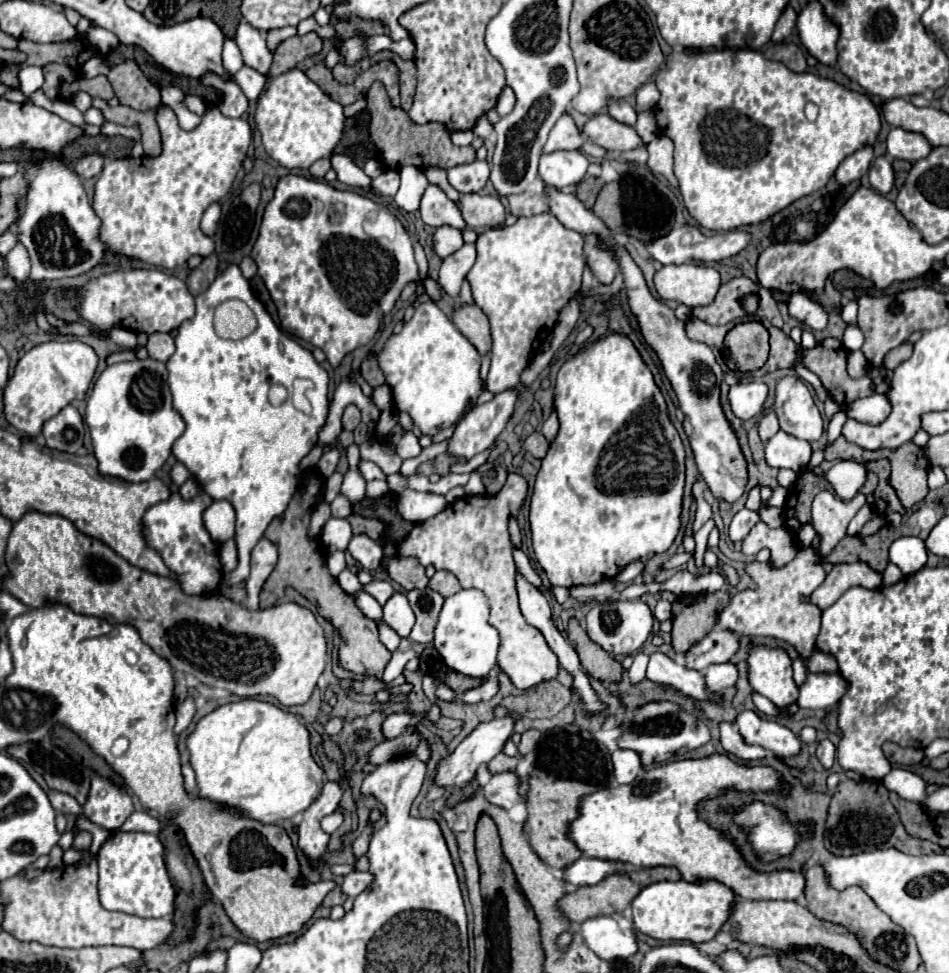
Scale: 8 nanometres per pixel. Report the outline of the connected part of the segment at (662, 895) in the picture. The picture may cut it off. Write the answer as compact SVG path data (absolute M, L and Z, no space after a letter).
M660 881L640 891L632 901L632 915L636 929L654 939L704 943L716 937L722 925L730 919L732 907L736 907L736 893L718 881Z

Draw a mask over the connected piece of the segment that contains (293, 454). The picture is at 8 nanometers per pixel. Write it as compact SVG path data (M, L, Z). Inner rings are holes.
M230 265L216 281L196 297L196 315L194 319L184 321L178 327L176 333L176 351L174 355L166 361L168 367L168 385L174 397L174 409L182 415L186 429L178 437L178 441L172 447L172 453L178 457L180 463L184 463L194 477L202 485L206 485L206 493L212 499L226 499L234 505L236 509L236 547L238 547L238 567L228 573L228 587L226 587L226 597L230 597L236 603L244 603L246 599L246 589L242 581L250 573L250 551L252 547L262 539L268 523L276 517L282 515L290 497L298 489L298 477L300 469L298 463L300 459L316 445L316 435L318 429L326 421L328 413L328 373L316 363L312 353L298 345L292 337L288 337L284 331L276 327L264 305L254 297L248 279L240 273L238 265ZM226 299L242 299L248 303L248 307L254 311L258 319L258 329L240 339L240 341L230 341L230 339L220 339L212 327L212 317L214 309L226 301ZM296 377L312 379L314 389L312 389L312 413L304 415L298 409L294 409L292 401L286 401L278 407L272 407L268 401L268 389L272 383L284 385L288 391L292 391L292 381Z

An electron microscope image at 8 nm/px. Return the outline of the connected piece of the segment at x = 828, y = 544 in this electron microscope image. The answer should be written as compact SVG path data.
M820 491L814 497L812 517L814 517L814 529L820 537L820 555L826 557L834 551L836 543L844 537L848 523L852 517L860 511L860 507L866 503L866 497L858 493L854 499L844 501L832 491Z

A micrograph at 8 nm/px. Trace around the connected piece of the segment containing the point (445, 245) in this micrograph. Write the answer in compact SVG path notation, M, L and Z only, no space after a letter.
M438 227L434 233L434 253L438 257L448 257L460 247L460 231L456 227Z

